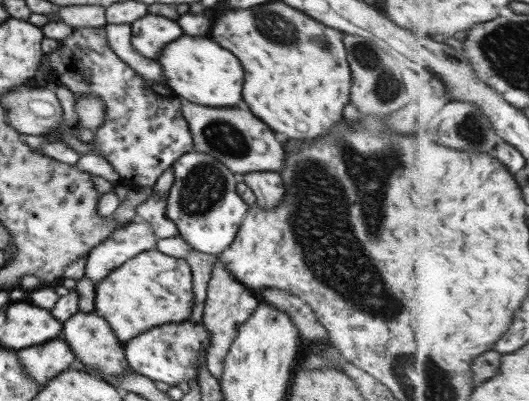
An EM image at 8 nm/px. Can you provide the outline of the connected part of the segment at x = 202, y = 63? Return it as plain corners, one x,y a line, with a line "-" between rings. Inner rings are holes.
180,36
180,40
168,44
163,52
156,61
162,65
164,75
168,77
166,84
176,96
180,95
194,104
208,108
240,106
244,70
240,66
240,60
236,60
232,52
208,38
198,36

